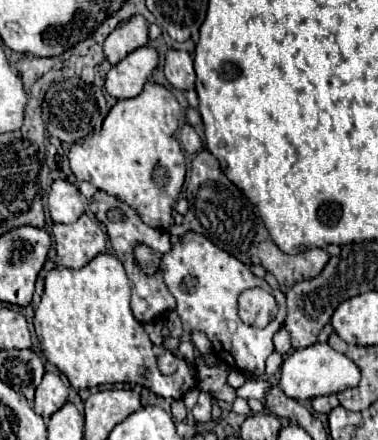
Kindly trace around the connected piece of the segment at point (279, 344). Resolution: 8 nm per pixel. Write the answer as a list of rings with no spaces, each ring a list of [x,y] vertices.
[[[281,328],[281,330],[275,334],[273,344],[275,344],[275,350],[277,350],[279,354],[289,354],[289,352],[293,350],[293,348],[291,348],[291,342],[289,342],[289,334],[287,334],[285,328]]]

